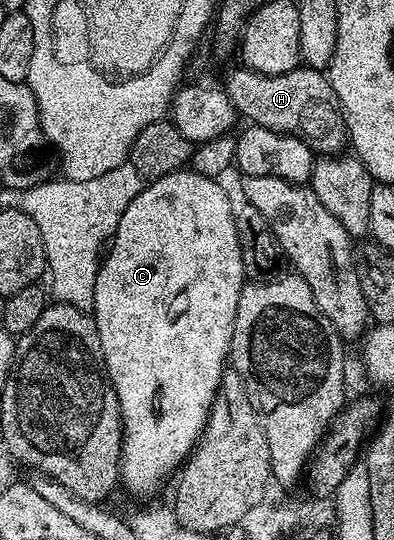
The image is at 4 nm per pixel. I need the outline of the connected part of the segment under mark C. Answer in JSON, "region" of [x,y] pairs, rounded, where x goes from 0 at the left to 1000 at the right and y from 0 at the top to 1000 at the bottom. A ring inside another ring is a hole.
{"region":[[[459,313],[452,317],[437,317],[421,328],[409,331],[383,333],[373,343],[363,346],[350,357],[350,365],[340,365],[340,372],[330,372],[330,380],[320,380],[320,394],[310,394],[310,409],[299,409],[299,424],[287,431],[279,448],[269,457],[269,470],[261,474],[254,489],[254,502],[244,509],[244,526],[239,528],[239,557],[234,559],[231,574],[239,578],[239,589],[244,593],[244,607],[249,609],[249,624],[254,626],[254,637],[259,639],[259,654],[264,663],[259,667],[264,685],[269,689],[269,700],[289,720],[297,743],[305,744],[305,774],[310,778],[310,826],[305,830],[305,887],[310,894],[327,902],[345,917],[386,917],[406,902],[406,893],[434,876],[444,874],[449,867],[459,863],[485,843],[490,828],[497,819],[505,817],[505,809],[515,800],[518,789],[525,785],[528,761],[536,757],[538,744],[546,739],[548,722],[556,719],[558,702],[574,689],[574,674],[584,665],[584,652],[589,648],[589,619],[594,617],[594,587],[604,580],[604,550],[614,543],[619,526],[624,522],[624,511],[619,506],[619,493],[614,491],[614,461],[604,454],[604,424],[599,422],[599,393],[594,389],[594,374],[584,363],[569,356],[569,346],[541,326],[510,320],[505,315],[477,317],[480,313]]]}

